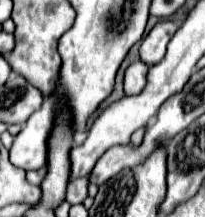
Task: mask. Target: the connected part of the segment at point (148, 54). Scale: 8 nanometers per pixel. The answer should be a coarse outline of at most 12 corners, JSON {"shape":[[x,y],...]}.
{"shape":[[160,21],[142,41],[140,59],[156,65],[178,31],[172,21]]}

